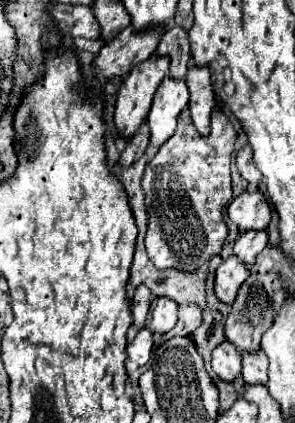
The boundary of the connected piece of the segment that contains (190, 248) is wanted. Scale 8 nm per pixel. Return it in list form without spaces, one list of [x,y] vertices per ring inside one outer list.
[[[185,108],[179,114],[177,120],[177,130],[163,144],[163,148],[155,154],[155,158],[147,164],[141,186],[145,192],[145,210],[149,216],[149,226],[147,226],[147,236],[145,236],[145,246],[147,254],[153,260],[157,268],[183,268],[183,270],[195,270],[203,262],[211,260],[215,254],[221,252],[221,246],[227,236],[227,226],[223,222],[223,208],[231,200],[231,154],[233,146],[237,140],[237,130],[231,124],[231,120],[223,114],[223,110],[213,110],[211,112],[211,132],[207,136],[201,136],[197,128],[193,126],[193,120],[189,116],[189,110]]]

